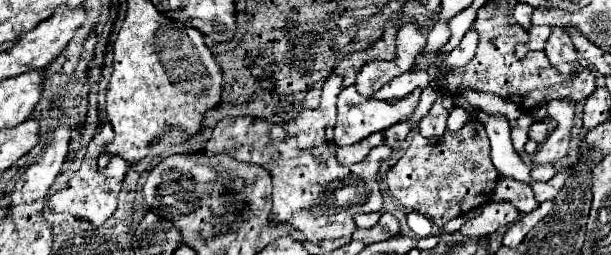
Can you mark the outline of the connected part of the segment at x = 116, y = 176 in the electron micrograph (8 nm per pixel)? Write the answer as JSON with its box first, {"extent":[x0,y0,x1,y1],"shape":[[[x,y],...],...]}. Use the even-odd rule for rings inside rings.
{"extent":[47,156,127,226],"shape":[[[85,156],[79,170],[71,174],[71,180],[65,188],[57,190],[53,196],[47,200],[47,208],[55,212],[71,212],[77,218],[85,218],[93,222],[95,226],[101,226],[117,208],[117,194],[121,192],[121,182],[127,172],[127,162],[123,158],[109,158],[107,168],[99,170],[97,168],[97,158],[95,156]]]}

